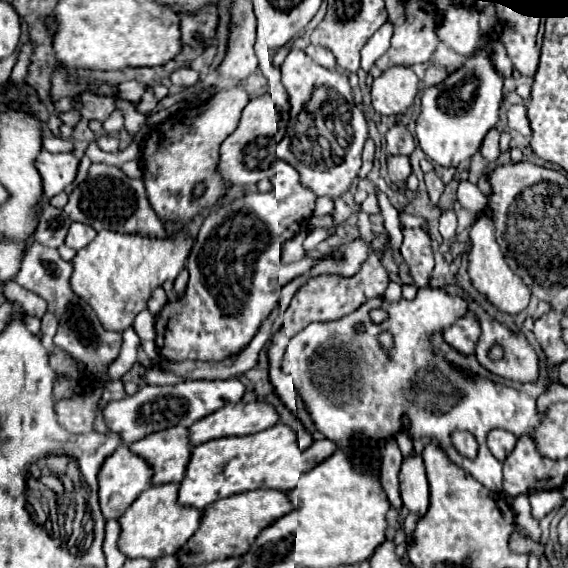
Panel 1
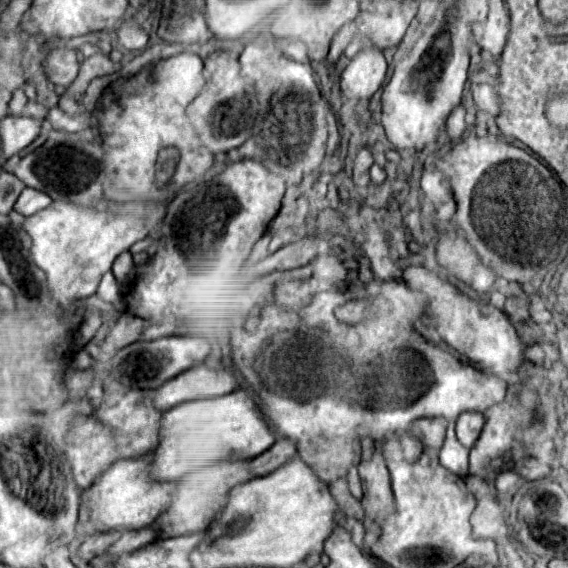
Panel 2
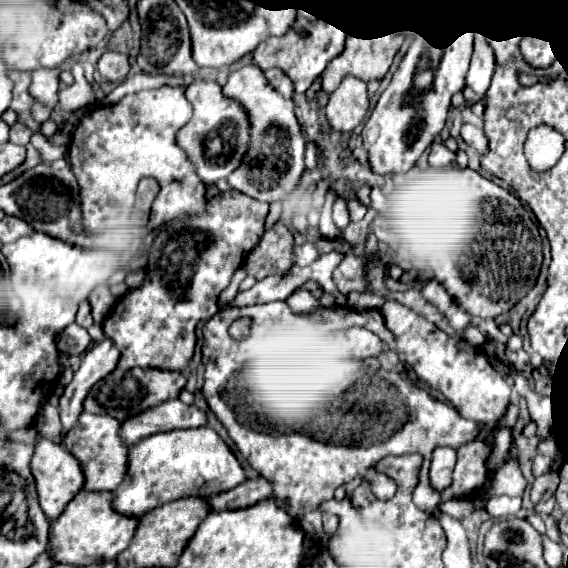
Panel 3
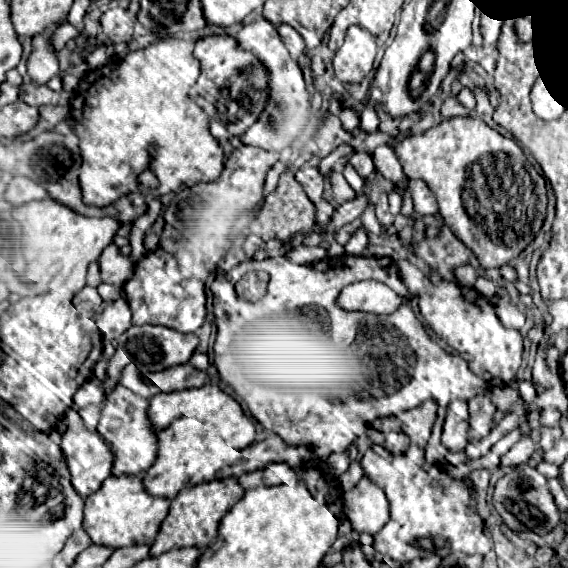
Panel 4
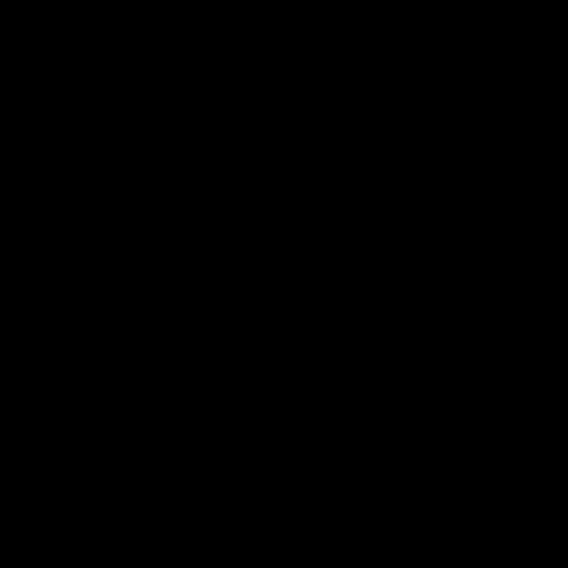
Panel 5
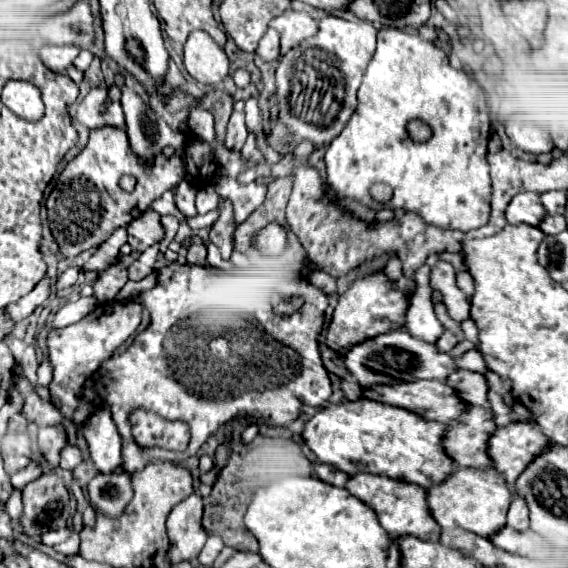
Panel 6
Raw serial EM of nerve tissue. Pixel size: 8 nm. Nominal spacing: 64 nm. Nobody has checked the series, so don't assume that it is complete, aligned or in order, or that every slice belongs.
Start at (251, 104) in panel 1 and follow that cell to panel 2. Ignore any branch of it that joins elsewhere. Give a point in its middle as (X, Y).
(227, 94)

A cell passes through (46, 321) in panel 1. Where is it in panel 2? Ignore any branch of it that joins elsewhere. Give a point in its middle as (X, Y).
(5, 296)

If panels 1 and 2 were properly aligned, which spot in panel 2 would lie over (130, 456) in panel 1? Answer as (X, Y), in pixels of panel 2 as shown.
(103, 423)

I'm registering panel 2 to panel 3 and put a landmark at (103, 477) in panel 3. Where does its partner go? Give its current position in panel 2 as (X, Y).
(130, 447)

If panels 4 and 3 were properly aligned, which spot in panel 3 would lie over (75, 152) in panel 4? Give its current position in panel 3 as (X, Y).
(67, 190)

